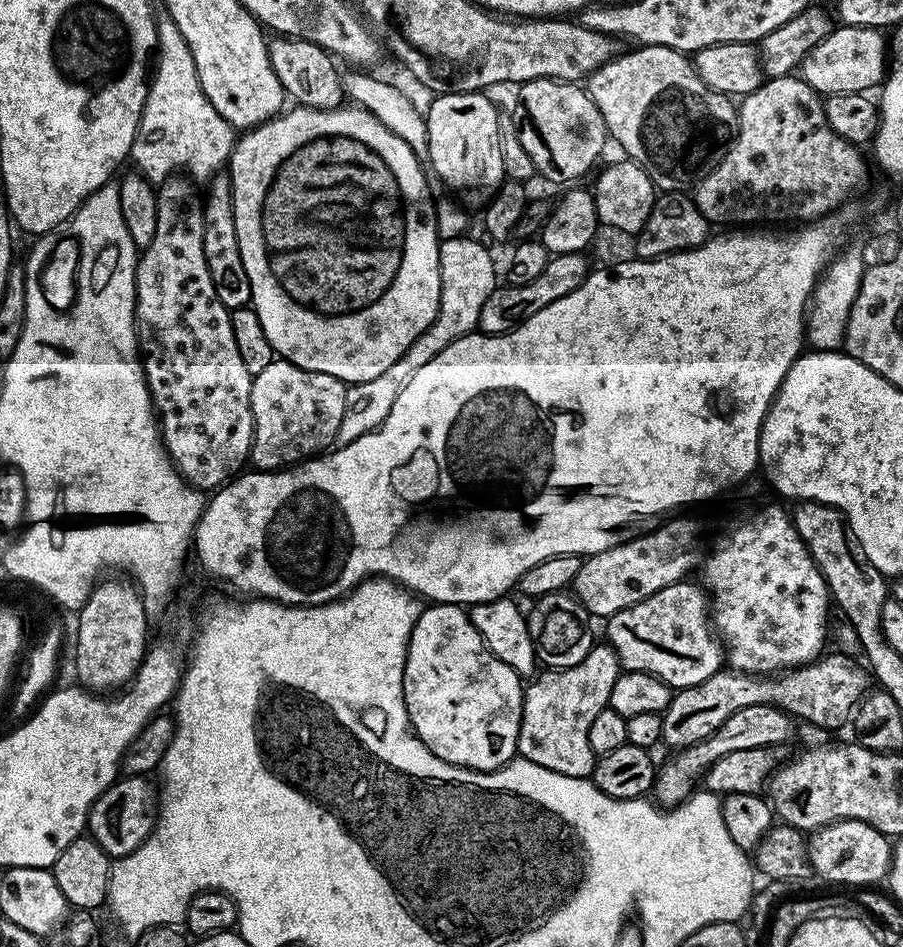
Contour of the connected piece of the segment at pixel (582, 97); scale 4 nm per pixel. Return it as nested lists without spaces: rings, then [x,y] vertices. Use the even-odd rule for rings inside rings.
[[[531,80],[519,85],[517,92],[520,92],[514,107],[517,136],[530,156],[535,171],[548,180],[576,180],[586,175],[595,166],[604,148],[604,140],[609,139],[606,122],[592,97],[579,83],[562,80]]]

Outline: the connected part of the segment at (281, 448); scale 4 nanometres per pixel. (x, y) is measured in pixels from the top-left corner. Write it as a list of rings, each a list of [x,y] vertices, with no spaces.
[[[273,358],[262,374],[252,378],[251,467],[280,470],[329,451],[336,444],[342,410],[346,406],[345,387],[344,381],[330,374],[311,372],[283,358]]]

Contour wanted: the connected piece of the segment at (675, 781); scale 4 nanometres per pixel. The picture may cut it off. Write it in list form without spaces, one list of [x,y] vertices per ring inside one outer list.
[[[775,704],[745,706],[743,710],[737,710],[736,713],[730,714],[730,718],[726,718],[726,722],[722,722],[722,726],[718,726],[718,730],[714,730],[714,734],[694,746],[673,751],[672,757],[665,764],[659,765],[654,785],[655,799],[664,806],[680,804],[692,795],[705,770],[714,762],[718,762],[718,758],[723,758],[725,754],[734,754],[734,750],[775,749],[776,744],[786,743],[795,734],[795,726],[797,727],[793,717],[777,708]]]

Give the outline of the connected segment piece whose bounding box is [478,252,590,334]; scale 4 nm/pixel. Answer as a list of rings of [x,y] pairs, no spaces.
[[[584,252],[556,254],[549,259],[542,274],[530,283],[497,286],[490,294],[490,298],[486,298],[480,311],[479,331],[485,334],[508,332],[517,324],[521,324],[527,316],[533,316],[538,310],[542,310],[542,306],[550,306],[550,302],[558,302],[558,298],[570,294],[570,290],[577,288],[588,277],[590,265],[586,257]]]

